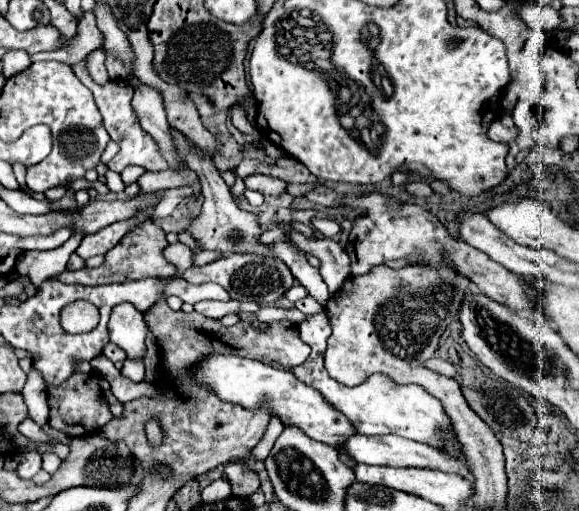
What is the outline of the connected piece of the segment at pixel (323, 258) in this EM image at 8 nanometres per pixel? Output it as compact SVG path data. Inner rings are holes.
M280 222L278 227L287 231L291 240L294 240L300 250L316 256L320 260L320 276L324 278L324 282L328 284L330 294L334 296L336 292L342 290L342 284L348 280L350 276L350 258L348 254L338 246L336 240L308 240L304 234L298 234L295 229L288 223Z

